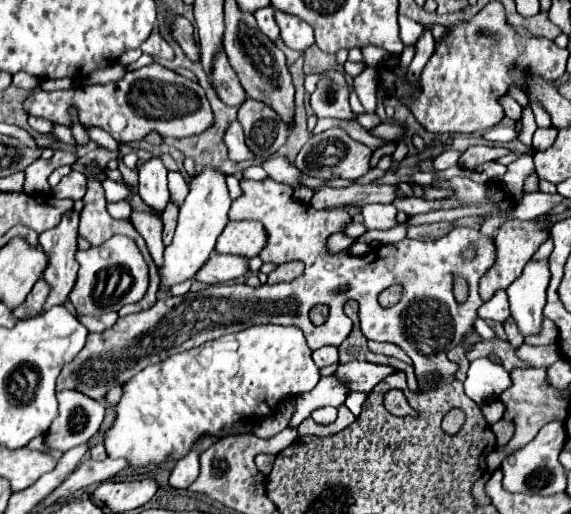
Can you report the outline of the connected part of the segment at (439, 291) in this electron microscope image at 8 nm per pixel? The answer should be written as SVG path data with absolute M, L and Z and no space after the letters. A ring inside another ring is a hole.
M240 179L240 187L242 187L242 195L238 199L232 201L230 207L230 219L254 219L260 221L268 233L268 245L259 254L264 263L276 263L281 265L292 260L304 261L306 269L304 273L294 279L292 283L278 283L278 285L260 285L260 287L250 287L250 285L214 285L214 287L206 287L200 289L196 293L186 293L182 297L160 297L156 301L154 307L150 307L148 311L140 311L136 315L128 315L128 317L120 317L116 321L116 325L104 333L90 333L88 341L84 345L84 349L74 357L72 363L64 365L60 377L58 377L58 385L56 391L62 389L78 389L82 393L86 393L92 399L102 399L114 385L122 385L126 383L130 377L134 377L138 371L142 371L148 365L160 363L164 359L168 359L170 355L188 351L192 347L200 347L206 341L218 339L222 335L228 335L232 331L240 331L244 327L250 325L260 325L260 323L276 323L276 325L294 325L298 329L304 331L308 347L310 349L320 349L324 345L340 345L348 333L352 331L352 321L350 317L344 313L344 303L348 299L356 299L360 309L358 309L358 321L362 327L362 333L366 335L366 339L374 339L374 341L388 341L388 343L396 343L398 347L402 347L410 357L412 357L413 367L416 377L420 381L420 389L422 391L432 391L438 387L444 387L446 383L452 383L458 371L458 365L452 363L446 353L456 347L464 335L468 331L472 331L472 323L478 317L476 309L482 305L482 297L478 293L478 279L486 273L486 269L494 263L494 243L492 237L482 237L476 229L454 229L450 231L446 237L436 240L420 241L416 239L404 238L400 243L394 245L382 245L378 247L378 251L370 251L364 257L352 257L352 255L342 255L342 253L328 253L326 251L326 237L330 233L340 231L340 225L350 221L350 215L344 209L324 209L324 211L316 211L312 209L312 205L306 205L302 201L296 201L292 197L292 189L284 183L276 183L272 179L262 179L262 181L250 181L250 179ZM474 243L478 247L478 255L474 261L470 263L462 263L460 261L460 251ZM454 277L464 277L468 281L468 299L464 303L458 303L454 297ZM400 283L404 285L404 295L400 299L398 305L394 307L382 307L378 303L378 295L394 285ZM318 303L326 303L330 305L330 313L324 325L316 327L312 325L312 321L308 319L308 311L318 305ZM106 357L114 357L120 359L126 367L126 371L84 371L86 365L92 365L94 361L102 361Z

